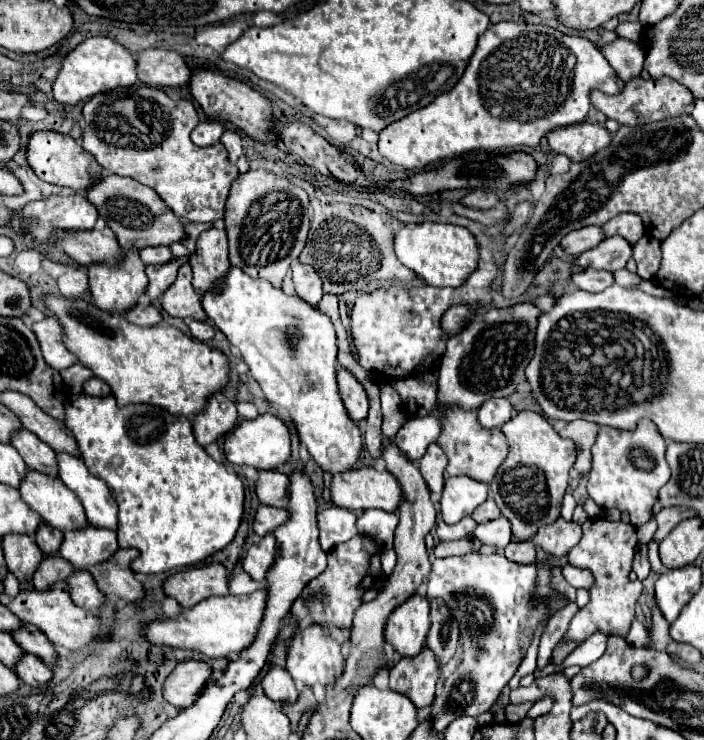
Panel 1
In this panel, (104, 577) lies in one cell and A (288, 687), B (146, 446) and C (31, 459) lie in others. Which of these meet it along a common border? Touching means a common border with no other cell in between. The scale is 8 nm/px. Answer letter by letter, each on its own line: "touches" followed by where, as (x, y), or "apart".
A: apart
B: touches (134, 559)
C: apart

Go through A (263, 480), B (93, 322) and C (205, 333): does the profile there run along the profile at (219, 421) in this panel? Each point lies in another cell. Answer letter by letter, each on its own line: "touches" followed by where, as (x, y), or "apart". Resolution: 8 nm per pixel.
A: apart
B: touches (205, 403)
C: apart

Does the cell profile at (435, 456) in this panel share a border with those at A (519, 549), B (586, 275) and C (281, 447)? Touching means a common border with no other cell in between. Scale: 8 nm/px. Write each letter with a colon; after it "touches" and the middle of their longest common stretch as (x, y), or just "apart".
A: apart
B: apart
C: apart

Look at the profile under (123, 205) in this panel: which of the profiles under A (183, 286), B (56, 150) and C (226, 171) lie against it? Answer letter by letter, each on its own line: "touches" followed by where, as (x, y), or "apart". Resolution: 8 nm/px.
A: apart
B: touches (94, 183)
C: touches (152, 190)

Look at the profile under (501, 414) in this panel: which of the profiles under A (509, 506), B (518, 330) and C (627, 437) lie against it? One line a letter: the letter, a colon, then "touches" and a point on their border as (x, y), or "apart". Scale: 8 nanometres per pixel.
A: touches (508, 421)
B: touches (489, 399)
C: apart

